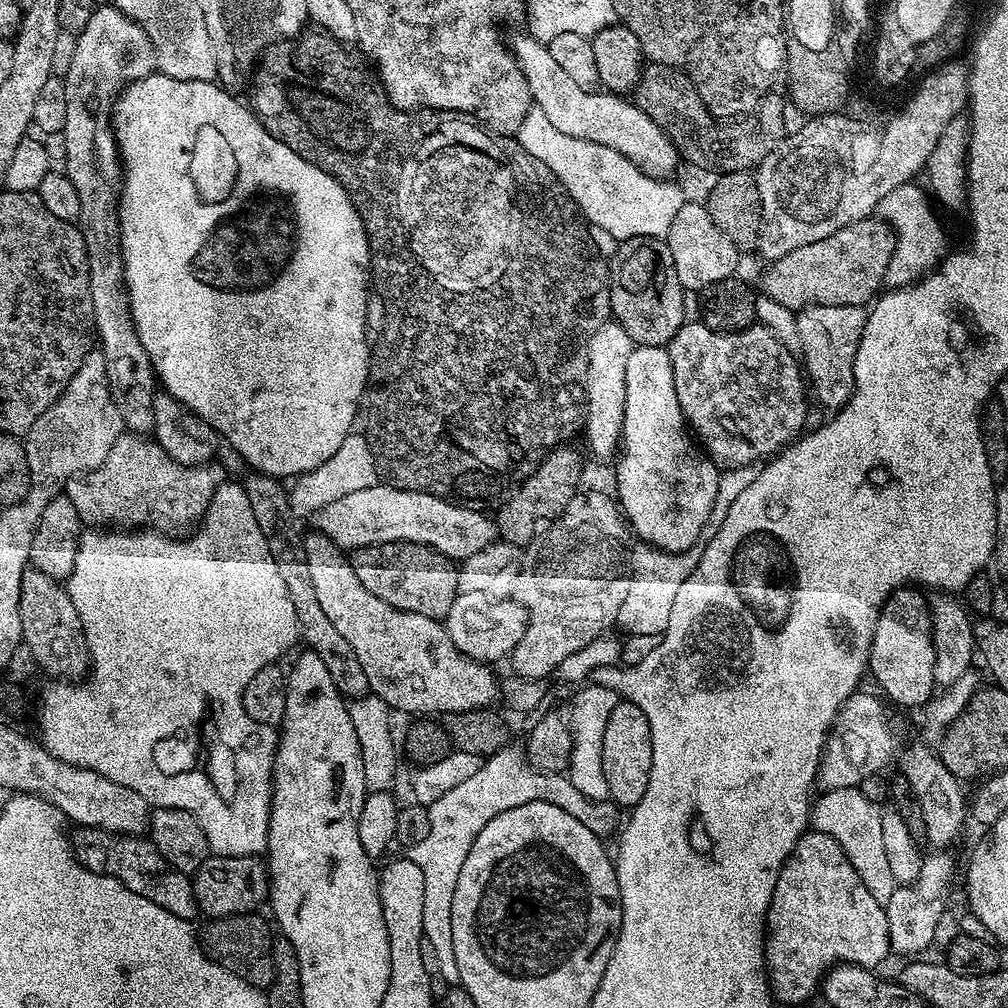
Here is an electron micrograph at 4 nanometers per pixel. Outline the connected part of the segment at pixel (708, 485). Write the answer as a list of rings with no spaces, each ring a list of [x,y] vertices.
[[[636,346],[627,353],[626,362],[626,410],[624,425],[620,428],[622,447],[616,464],[615,499],[627,523],[641,536],[643,543],[665,552],[686,552],[706,532],[706,525],[718,495],[721,469],[698,447],[690,435],[684,414],[678,404],[674,386],[674,370],[671,369],[667,347]]]

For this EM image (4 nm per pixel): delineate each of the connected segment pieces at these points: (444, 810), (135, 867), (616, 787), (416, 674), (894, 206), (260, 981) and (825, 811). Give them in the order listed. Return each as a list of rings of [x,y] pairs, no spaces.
[[[568,777],[561,780],[540,780],[540,784],[466,784],[458,782],[438,802],[427,805],[430,818],[430,834],[424,842],[419,842],[410,850],[410,859],[418,862],[418,870],[422,870],[422,878],[426,881],[426,902],[422,906],[422,930],[424,938],[430,941],[435,949],[439,969],[448,986],[460,984],[458,962],[454,958],[454,926],[450,926],[450,906],[454,902],[454,886],[458,886],[458,874],[462,872],[462,862],[466,862],[466,854],[470,854],[470,846],[478,834],[482,834],[482,826],[490,822],[490,818],[498,818],[506,810],[514,810],[514,806],[526,806],[526,802],[538,802],[544,799],[544,792],[552,796],[560,796],[554,806],[562,810],[576,808],[580,804],[581,792],[572,792],[568,788]]]
[[[83,826],[77,827],[75,831],[76,837],[73,835],[70,843],[72,851],[76,853],[76,860],[83,868],[99,876],[109,876],[118,882],[122,882],[122,886],[126,886],[126,890],[130,890],[134,894],[162,906],[162,910],[166,910],[178,918],[189,922],[195,921],[194,918],[198,916],[198,909],[191,879],[176,868],[171,868],[162,858],[162,854],[158,854],[156,847],[147,839],[134,836],[114,836],[111,832],[101,832],[99,828],[86,828]]]
[[[621,699],[610,712],[610,722],[606,722],[606,734],[602,734],[602,770],[606,774],[608,800],[621,809],[635,808],[638,802],[642,802],[642,794],[646,794],[651,765],[650,722],[646,722],[646,714],[642,714],[642,710],[638,710],[634,702]]]
[[[312,530],[312,533],[302,540],[304,546],[304,561],[306,566],[310,566],[310,582],[314,582],[314,594],[318,594],[318,602],[322,606],[322,610],[326,614],[326,618],[330,618],[338,634],[342,634],[342,638],[346,638],[346,642],[350,642],[350,650],[354,650],[354,654],[358,654],[358,662],[362,662],[362,670],[368,679],[368,687],[375,695],[388,704],[390,709],[400,712],[416,712],[412,714],[440,714],[436,712],[444,712],[443,714],[455,714],[458,712],[473,712],[475,708],[488,708],[491,700],[496,696],[496,688],[498,692],[498,680],[496,684],[496,676],[492,673],[493,669],[489,665],[480,663],[479,660],[471,660],[466,654],[459,652],[454,646],[454,642],[450,642],[448,631],[444,629],[443,623],[439,620],[431,620],[422,614],[410,614],[398,610],[394,606],[390,606],[386,602],[382,602],[382,598],[374,598],[374,594],[370,594],[370,590],[366,590],[366,586],[362,586],[362,582],[358,582],[358,574],[354,574],[351,559],[338,547],[330,538],[326,538],[323,532]]]
[[[909,182],[890,190],[890,194],[882,198],[878,216],[896,233],[894,254],[890,258],[890,266],[884,275],[889,289],[903,288],[905,284],[915,284],[921,276],[926,276],[935,269],[946,252],[944,228],[940,225],[940,220],[936,217],[927,194],[916,185],[916,182]]]
[[[260,914],[221,916],[209,919],[207,923],[204,933],[201,931],[198,936],[205,956],[250,986],[267,990],[274,978],[274,943],[272,944],[272,932]]]
[[[859,787],[829,788],[815,797],[810,824],[815,831],[830,834],[830,838],[834,838],[838,846],[842,846],[850,866],[854,866],[858,878],[862,878],[866,890],[874,894],[878,903],[887,906],[890,894],[894,894],[898,883],[890,872],[889,863],[886,862],[881,813],[881,805],[866,798],[866,794],[862,794]]]

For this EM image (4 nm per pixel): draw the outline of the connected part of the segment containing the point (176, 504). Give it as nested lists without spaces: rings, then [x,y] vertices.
[[[121,434],[110,448],[101,466],[80,473],[68,480],[64,494],[70,498],[83,523],[90,526],[121,526],[124,528],[151,528],[165,535],[180,534],[204,517],[204,510],[219,488],[217,463],[200,466],[182,465],[168,456],[162,446],[143,435]]]

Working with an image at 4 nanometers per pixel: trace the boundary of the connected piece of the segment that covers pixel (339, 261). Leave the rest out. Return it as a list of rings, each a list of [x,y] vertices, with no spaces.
[[[153,74],[129,84],[115,101],[110,120],[122,161],[119,197],[124,285],[138,338],[163,391],[205,420],[249,464],[249,469],[266,476],[295,478],[326,462],[342,446],[346,424],[357,416],[354,398],[362,383],[362,315],[370,308],[370,291],[364,287],[364,236],[360,236],[356,212],[348,208],[344,192],[318,166],[272,137],[251,107],[239,104],[232,96],[229,89],[216,82],[190,82]]]

